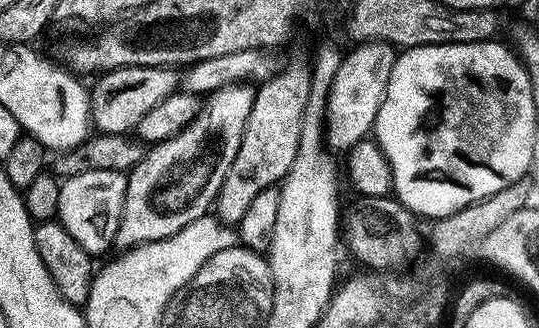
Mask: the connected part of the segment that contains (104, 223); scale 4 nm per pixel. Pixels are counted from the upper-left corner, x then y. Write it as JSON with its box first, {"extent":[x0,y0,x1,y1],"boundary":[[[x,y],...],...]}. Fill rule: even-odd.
{"extent":[58,171,128,257],"boundary":[[[89,171],[66,180],[60,186],[58,222],[92,257],[103,255],[119,238],[119,226],[123,220],[128,176],[124,172]]]}

